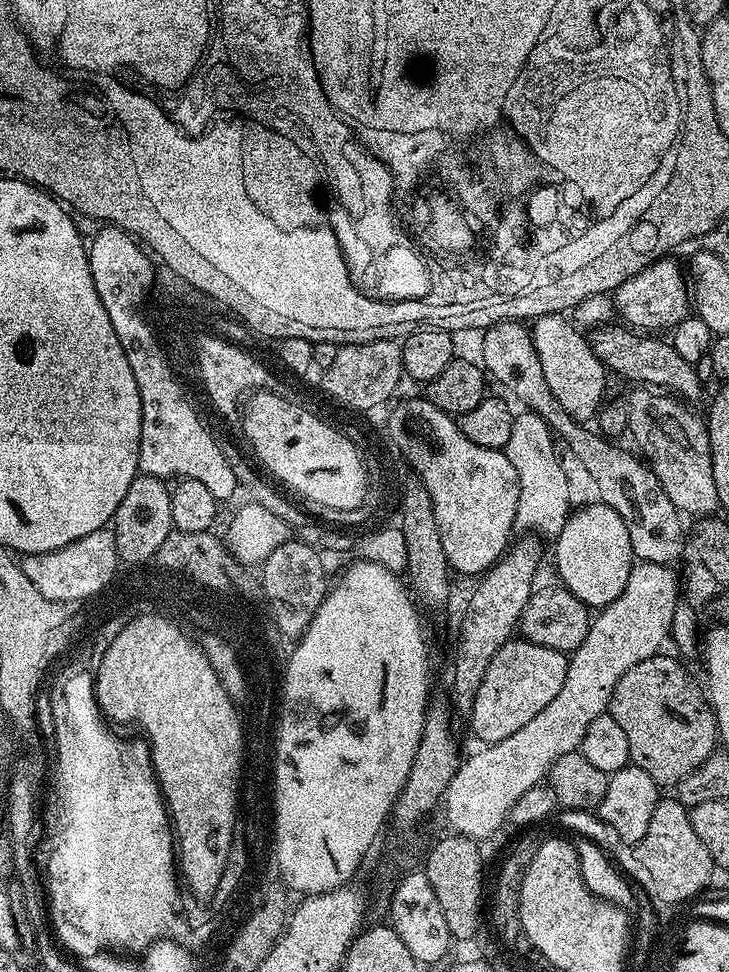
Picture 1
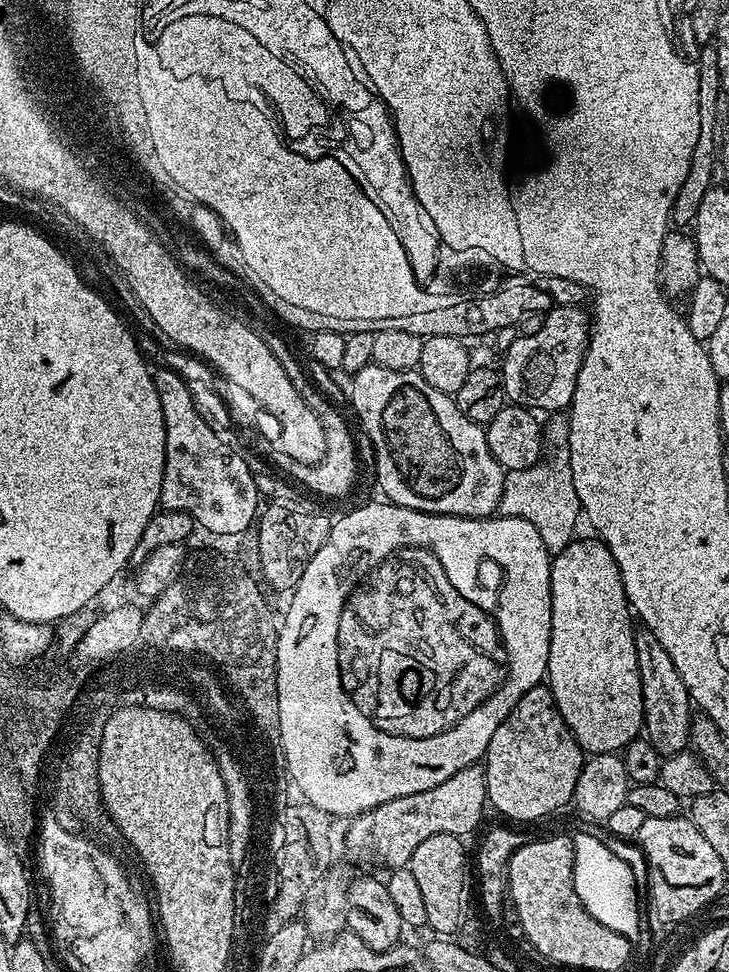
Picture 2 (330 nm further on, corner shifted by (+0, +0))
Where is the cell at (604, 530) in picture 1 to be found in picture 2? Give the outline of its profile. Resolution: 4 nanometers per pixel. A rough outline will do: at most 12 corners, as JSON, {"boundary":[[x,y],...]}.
{"boundary":[[614,554],[552,556],[547,687],[588,754],[644,727]]}

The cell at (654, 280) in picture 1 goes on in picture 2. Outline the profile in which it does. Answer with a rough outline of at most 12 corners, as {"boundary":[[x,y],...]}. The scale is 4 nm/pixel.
{"boundary":[[555,305],[502,353],[513,405],[571,405],[590,316]]}

